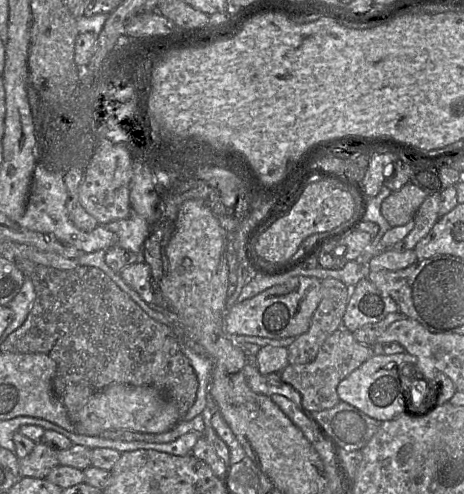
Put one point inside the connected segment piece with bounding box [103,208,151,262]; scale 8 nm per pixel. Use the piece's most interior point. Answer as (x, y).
(131, 232)

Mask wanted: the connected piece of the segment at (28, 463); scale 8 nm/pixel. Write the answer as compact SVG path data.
M45 442L35 443L33 450L19 459L19 475L45 478L57 465L59 465L57 450Z

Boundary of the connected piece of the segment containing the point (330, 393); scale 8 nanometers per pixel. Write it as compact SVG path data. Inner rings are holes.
M342 327L325 340L313 361L307 364L289 364L278 373L283 382L299 392L304 412L318 412L331 409L340 402L337 394L339 383L373 355L373 346L358 343L353 333Z

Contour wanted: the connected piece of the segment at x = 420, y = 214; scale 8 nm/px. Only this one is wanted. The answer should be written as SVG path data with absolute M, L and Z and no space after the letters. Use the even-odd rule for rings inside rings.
M440 194L427 195L414 216L414 227L401 241L392 246L397 252L413 250L416 244L422 240L433 228L439 219Z

